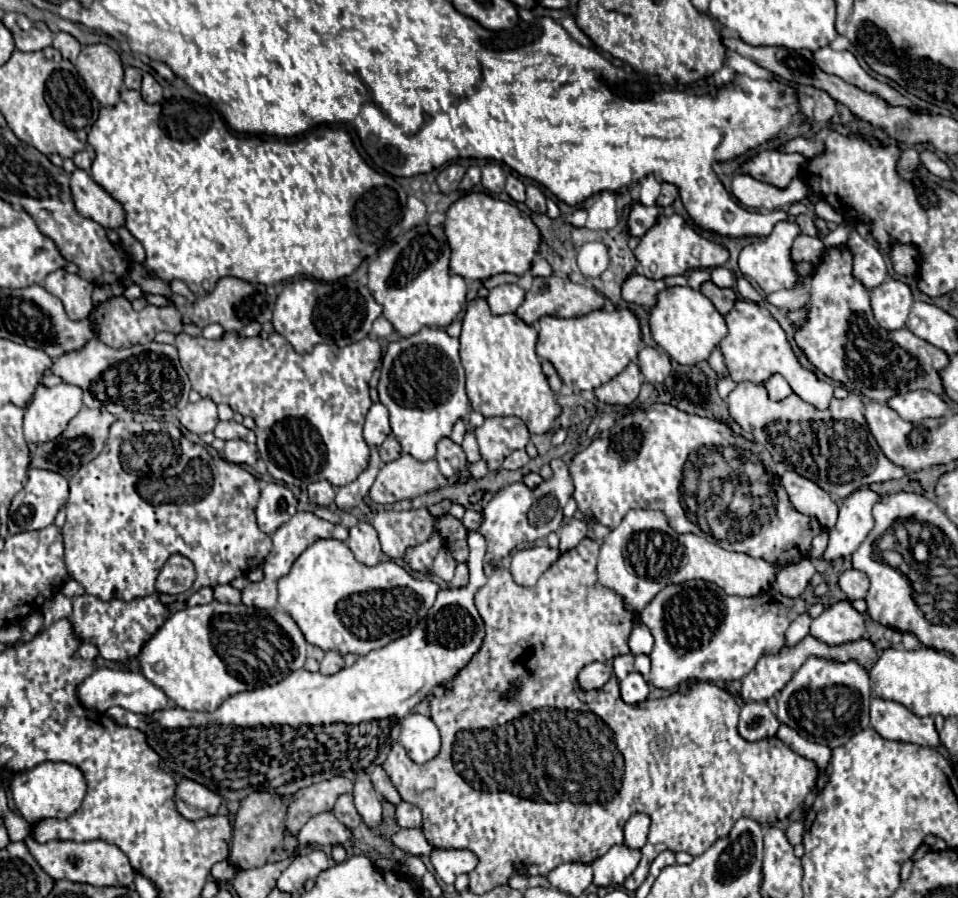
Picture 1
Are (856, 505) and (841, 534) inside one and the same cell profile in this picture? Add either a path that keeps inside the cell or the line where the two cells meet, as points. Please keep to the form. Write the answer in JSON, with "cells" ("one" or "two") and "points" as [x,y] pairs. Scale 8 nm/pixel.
{"cells":"one","points":[[848,527]]}

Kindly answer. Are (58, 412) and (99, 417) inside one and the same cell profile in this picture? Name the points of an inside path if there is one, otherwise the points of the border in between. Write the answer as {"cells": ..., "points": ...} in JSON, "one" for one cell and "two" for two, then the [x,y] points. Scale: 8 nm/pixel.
{"cells":"two","points":[[31,446],[55,441],[55,438],[58,438],[65,432],[69,422],[85,406]]}

